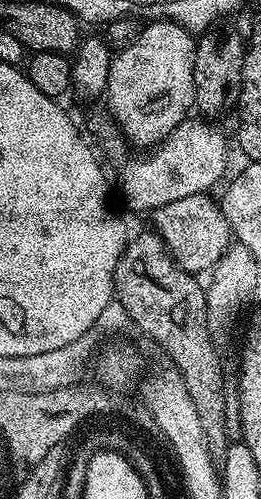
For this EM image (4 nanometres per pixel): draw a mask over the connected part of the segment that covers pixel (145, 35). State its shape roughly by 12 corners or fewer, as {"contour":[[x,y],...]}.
{"contour":[[155,19],[111,58],[104,102],[153,148],[195,106],[197,47]]}

